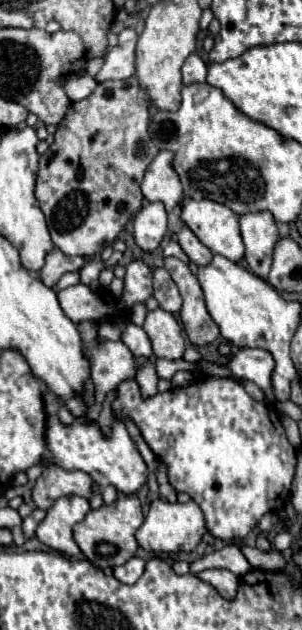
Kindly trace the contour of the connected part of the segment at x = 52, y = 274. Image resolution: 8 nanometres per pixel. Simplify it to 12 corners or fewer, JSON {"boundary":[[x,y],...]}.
{"boundary":[[55,248],[41,270],[45,286],[53,288],[65,272],[77,272],[83,256],[67,256]]}

